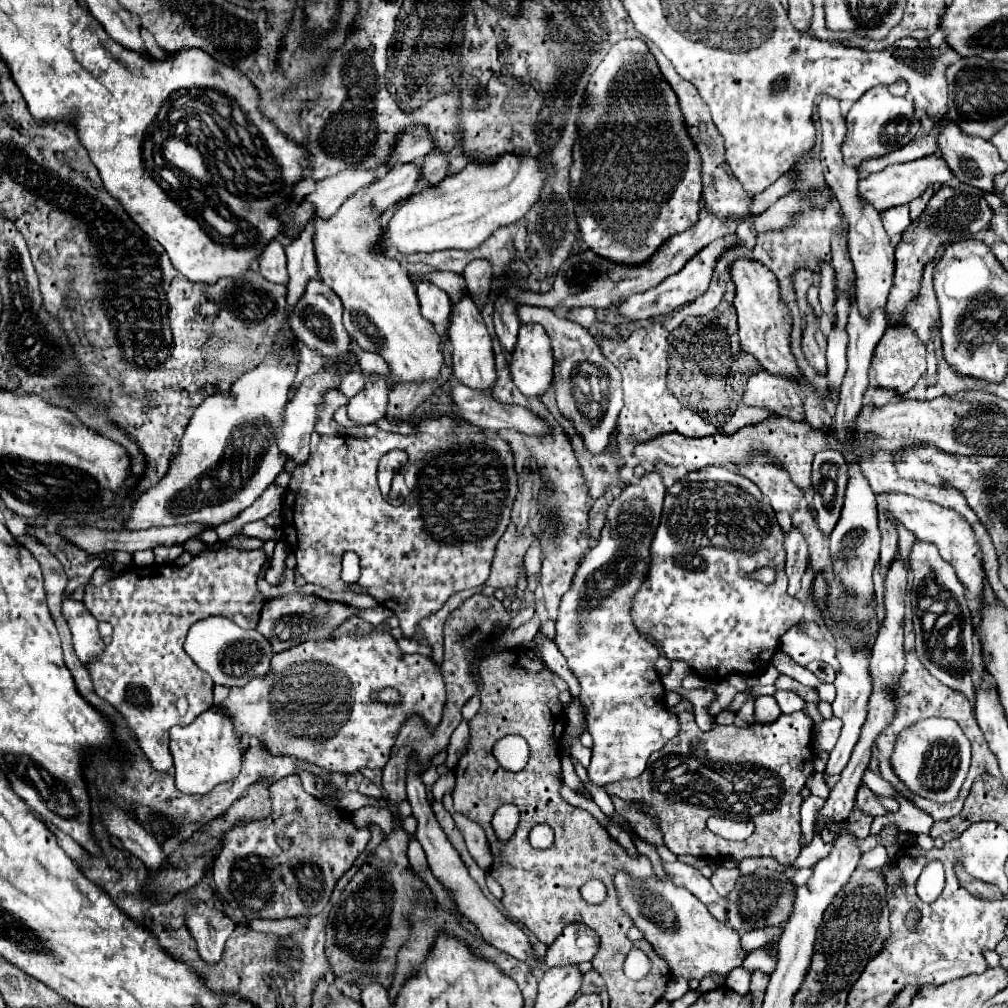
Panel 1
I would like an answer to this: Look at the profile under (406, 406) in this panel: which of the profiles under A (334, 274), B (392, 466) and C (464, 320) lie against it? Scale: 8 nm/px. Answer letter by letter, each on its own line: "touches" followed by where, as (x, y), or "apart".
A: touches (440, 369)
B: apart
C: touches (451, 353)

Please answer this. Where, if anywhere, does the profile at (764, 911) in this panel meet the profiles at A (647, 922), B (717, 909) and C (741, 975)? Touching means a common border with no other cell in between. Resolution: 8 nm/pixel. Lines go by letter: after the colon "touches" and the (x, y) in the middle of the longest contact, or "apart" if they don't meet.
A: touches (734, 928)
B: touches (726, 911)
C: apart

